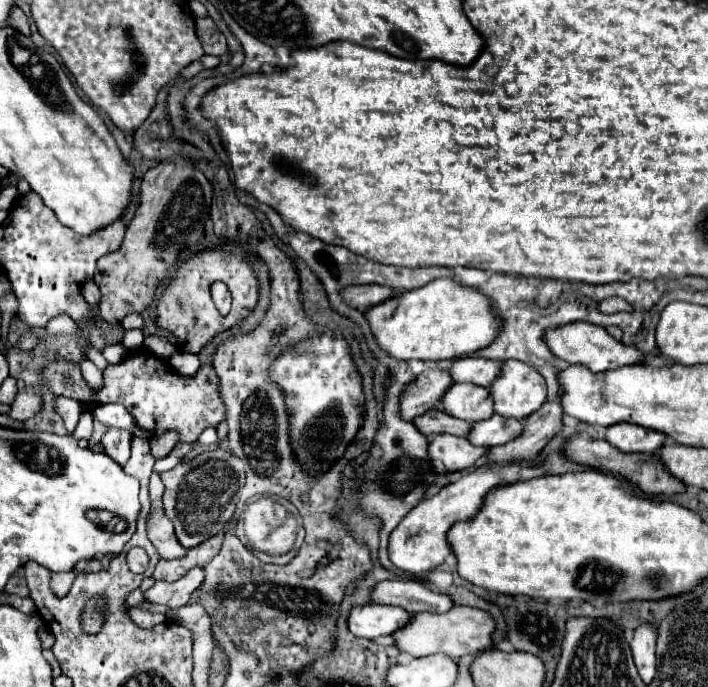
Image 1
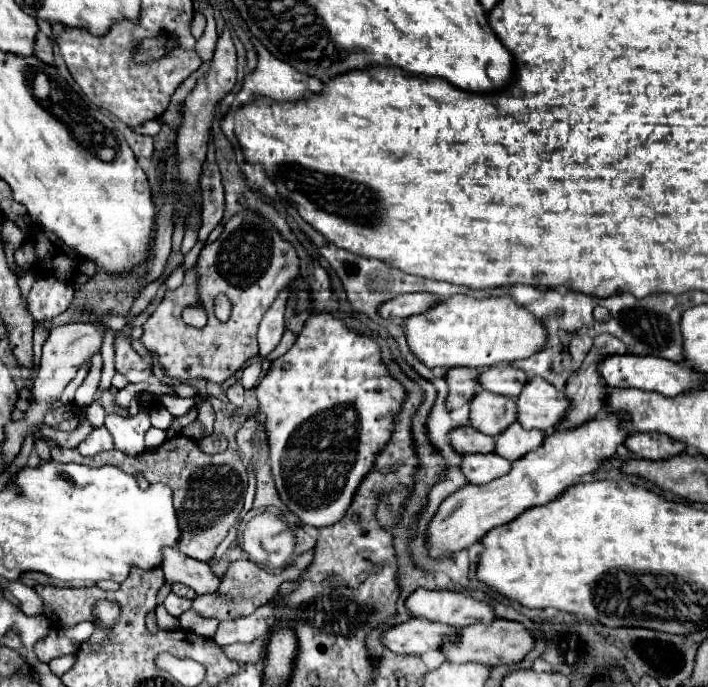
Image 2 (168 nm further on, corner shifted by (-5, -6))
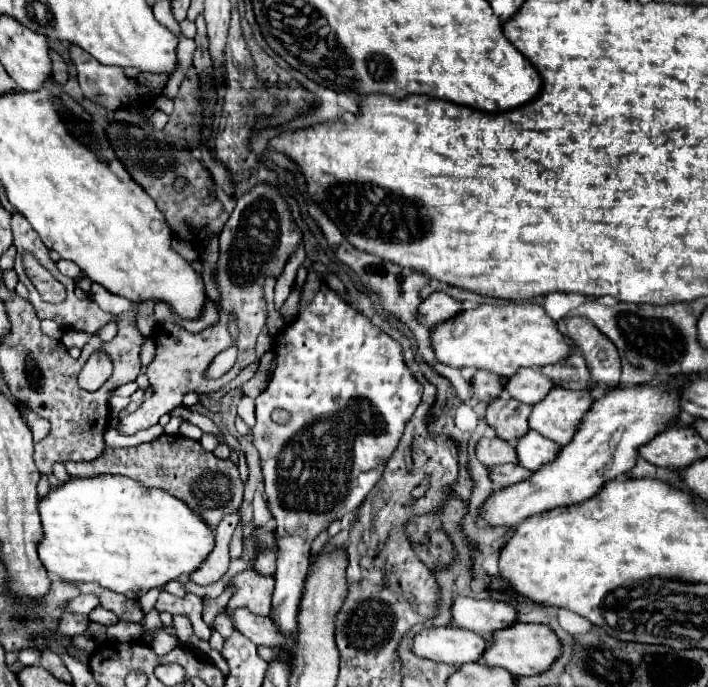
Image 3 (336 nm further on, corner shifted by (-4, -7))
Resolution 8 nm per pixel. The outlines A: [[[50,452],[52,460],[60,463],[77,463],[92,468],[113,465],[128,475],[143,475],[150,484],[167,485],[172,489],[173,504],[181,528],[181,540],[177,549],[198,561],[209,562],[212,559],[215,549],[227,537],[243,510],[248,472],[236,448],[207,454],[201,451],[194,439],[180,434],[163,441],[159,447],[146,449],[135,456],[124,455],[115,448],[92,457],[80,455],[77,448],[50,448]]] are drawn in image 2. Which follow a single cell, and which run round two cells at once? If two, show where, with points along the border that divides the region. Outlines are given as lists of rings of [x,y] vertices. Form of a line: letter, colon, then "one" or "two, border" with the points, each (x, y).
A: one

